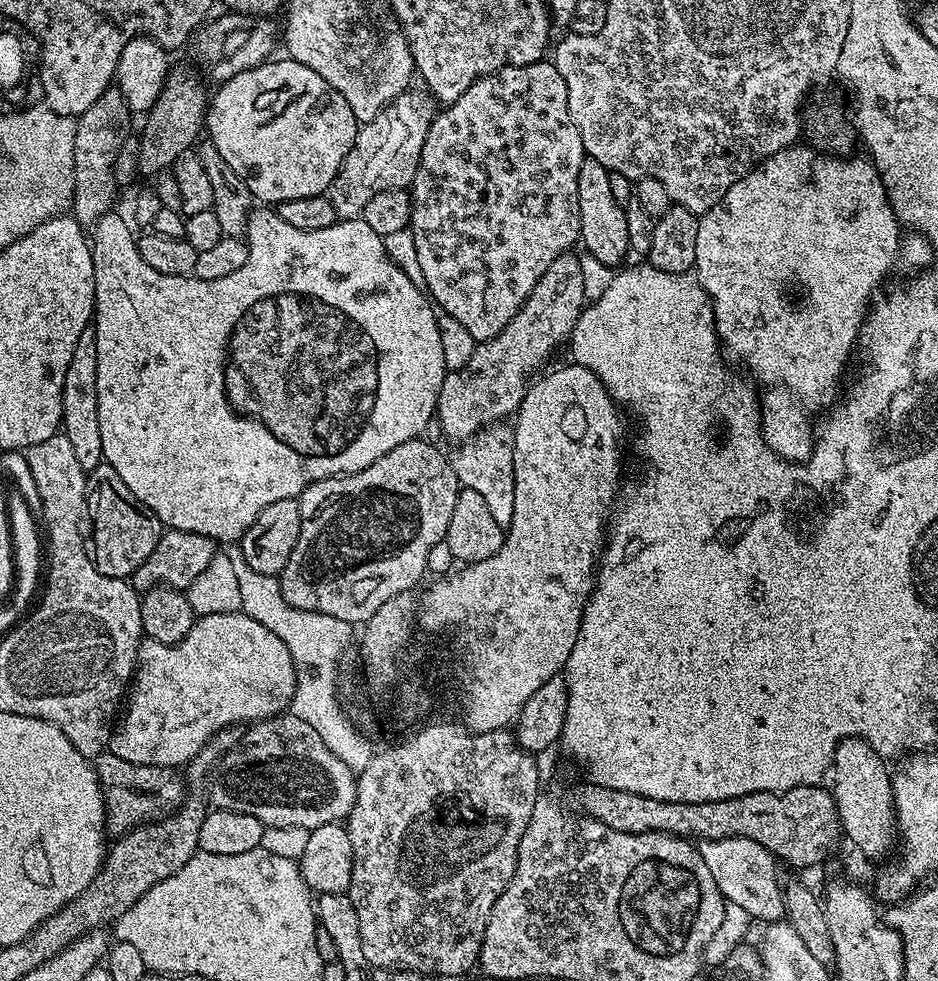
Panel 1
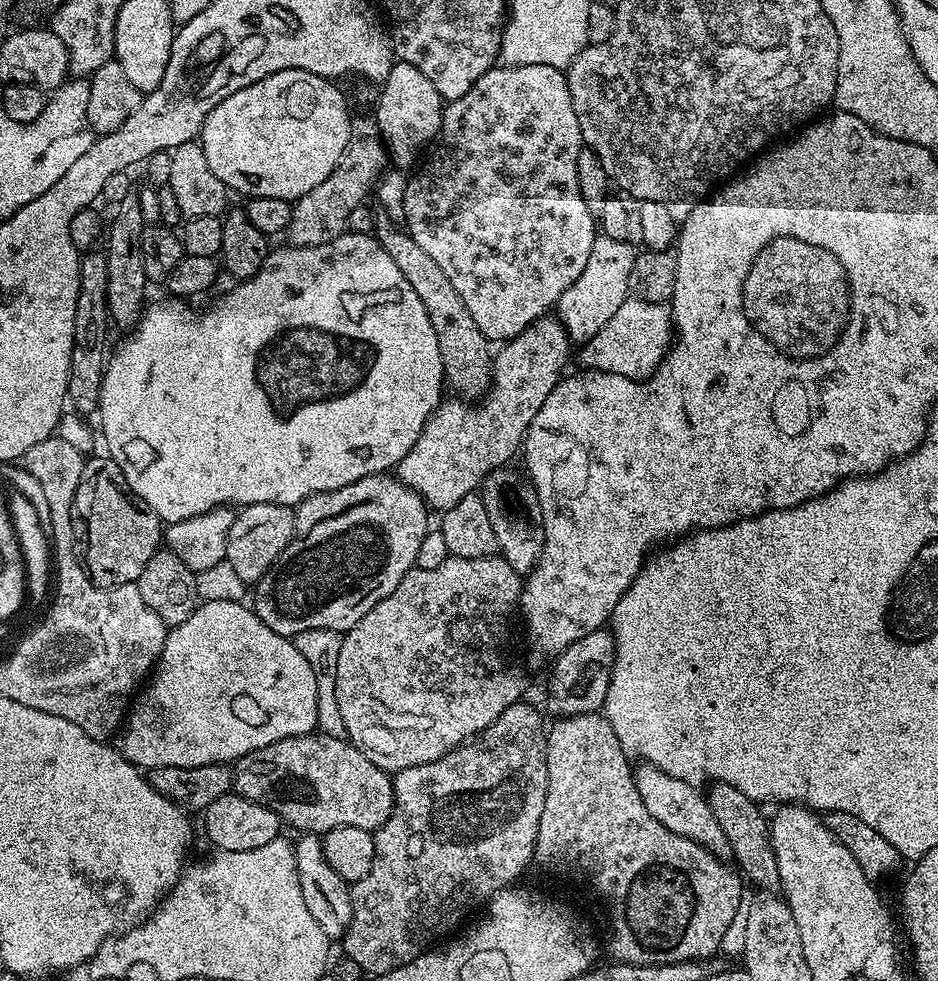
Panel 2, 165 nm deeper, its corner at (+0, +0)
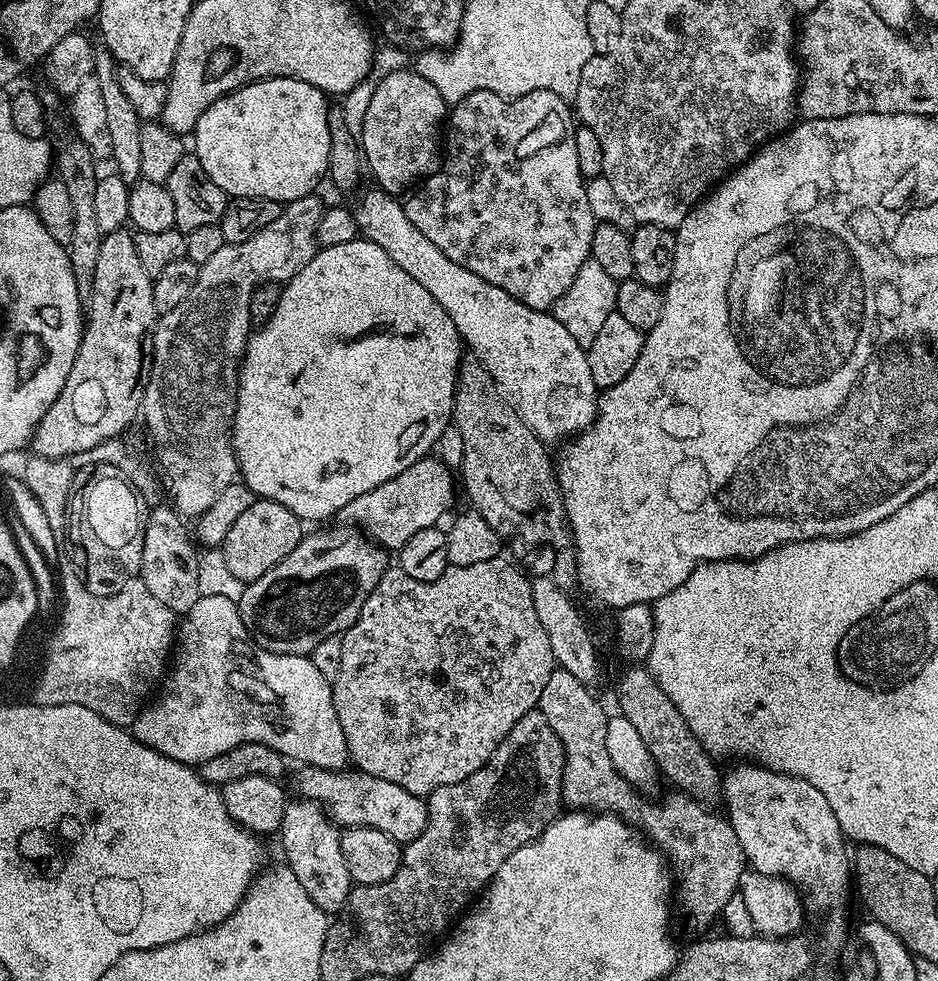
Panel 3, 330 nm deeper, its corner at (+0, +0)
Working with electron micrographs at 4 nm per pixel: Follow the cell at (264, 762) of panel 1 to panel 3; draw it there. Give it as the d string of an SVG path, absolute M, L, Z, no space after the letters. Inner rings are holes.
M304 766L299 771L295 795L319 804L341 829L382 830L382 834L390 834L390 838L397 840L401 846L409 844L418 838L418 834L422 834L422 830L426 830L428 805L425 797L410 794L402 790L402 786L394 786L394 782L386 782L386 778L374 778L359 770L348 772Z

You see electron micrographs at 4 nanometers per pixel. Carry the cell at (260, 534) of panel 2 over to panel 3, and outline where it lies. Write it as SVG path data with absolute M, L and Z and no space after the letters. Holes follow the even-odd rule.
M256 499L250 510L245 510L230 526L230 534L226 534L222 550L226 554L226 562L230 571L239 580L251 582L262 578L266 570L278 566L294 546L298 546L302 535L302 521L297 518L285 504L273 500Z

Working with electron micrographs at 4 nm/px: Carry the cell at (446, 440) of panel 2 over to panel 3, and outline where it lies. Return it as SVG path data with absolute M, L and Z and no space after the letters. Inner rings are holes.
M425 458L414 462L402 474L390 478L390 482L382 482L382 486L374 486L366 494L354 498L354 502L342 506L338 517L344 526L355 526L363 531L370 540L375 540L385 550L399 550L418 534L418 530L437 527L440 519L448 512L458 488L452 485L452 472L440 460Z

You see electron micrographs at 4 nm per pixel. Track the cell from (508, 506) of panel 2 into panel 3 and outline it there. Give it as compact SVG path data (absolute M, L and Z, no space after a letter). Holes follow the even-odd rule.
M540 546L535 549L536 552L532 556L532 572L530 583L532 585L532 597L534 598L534 611L538 614L538 622L542 622L542 630L546 630L546 638L550 638L550 650L554 654L557 665L566 670L570 670L570 674L574 674L574 678L578 678L582 683L589 686L595 685L595 680L600 676L600 664L596 658L596 644L592 641L592 632L588 629L586 621L580 617L578 609L572 605L572 600L567 596L565 589L557 585L555 575L556 571L556 555L551 548Z

